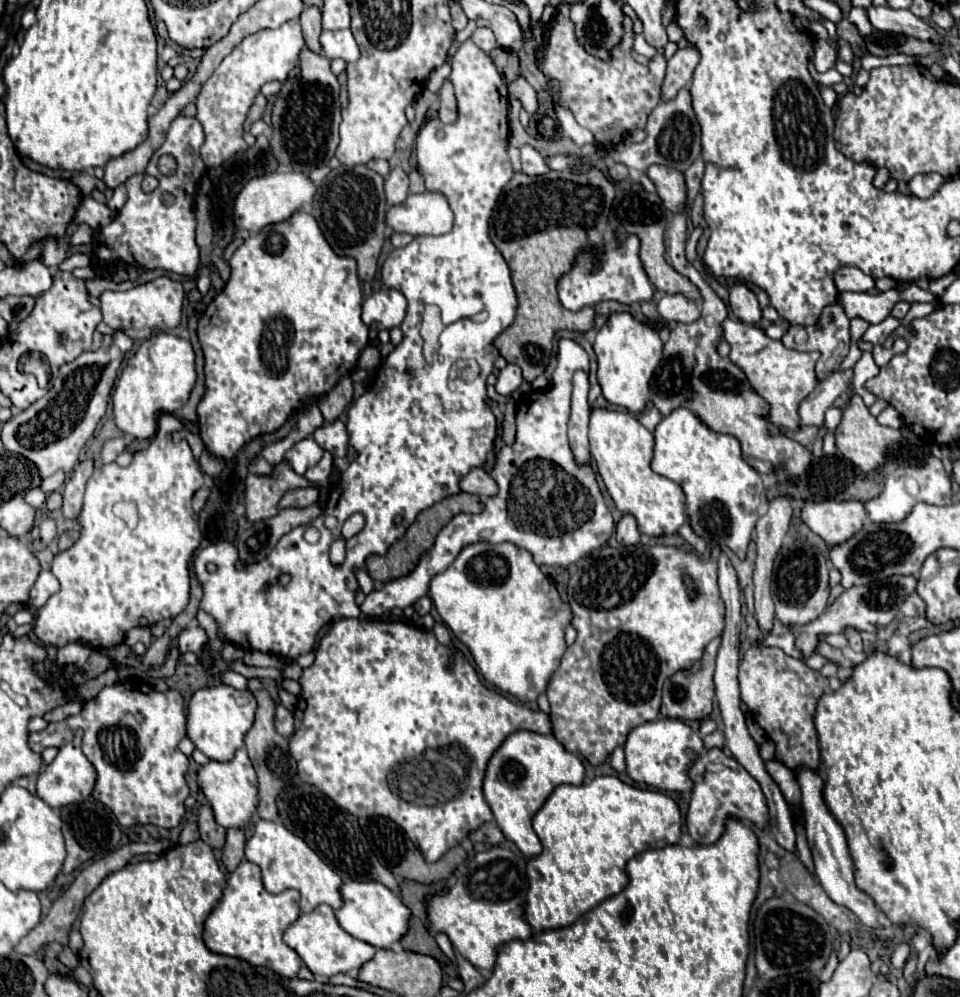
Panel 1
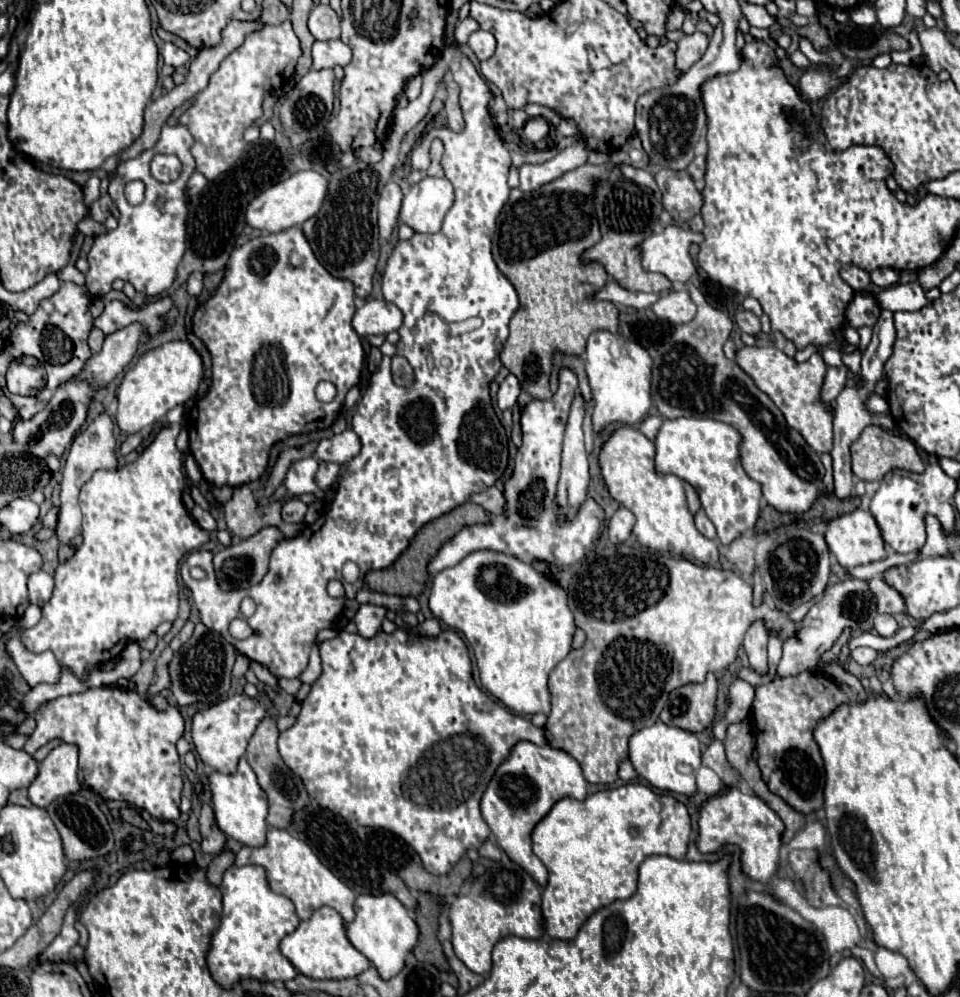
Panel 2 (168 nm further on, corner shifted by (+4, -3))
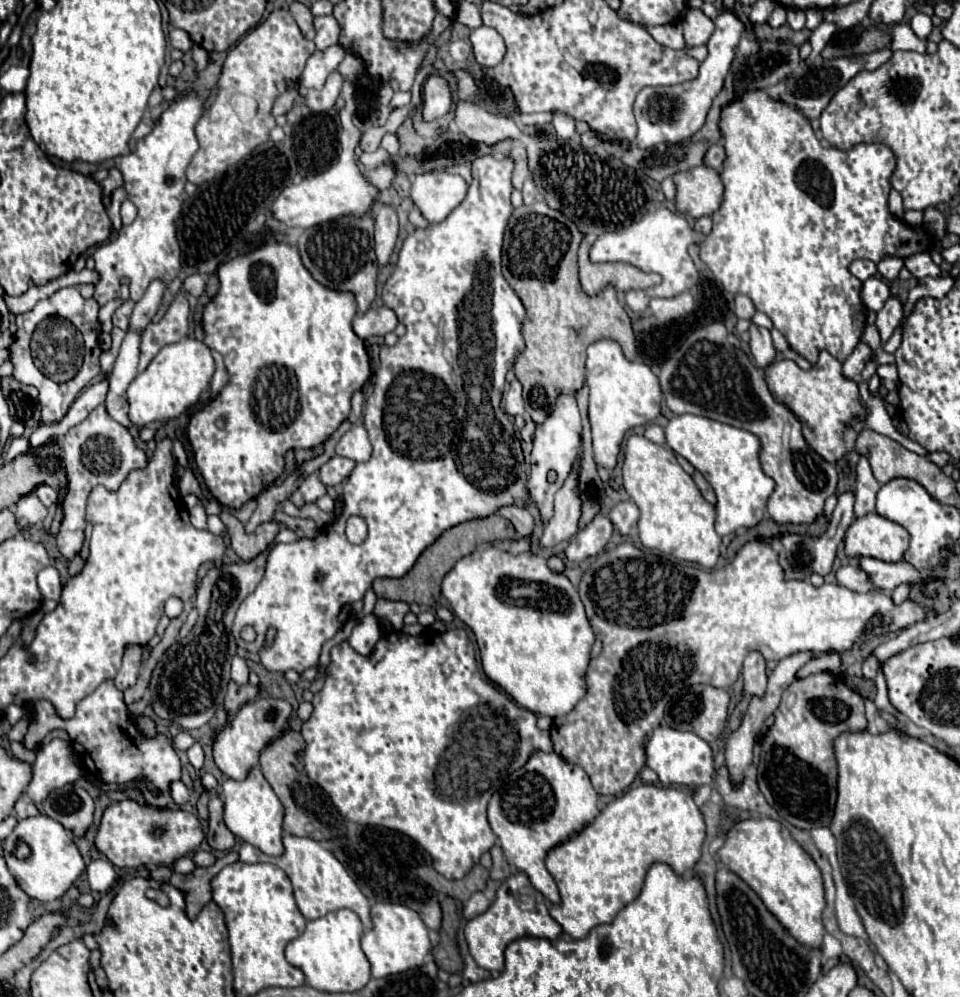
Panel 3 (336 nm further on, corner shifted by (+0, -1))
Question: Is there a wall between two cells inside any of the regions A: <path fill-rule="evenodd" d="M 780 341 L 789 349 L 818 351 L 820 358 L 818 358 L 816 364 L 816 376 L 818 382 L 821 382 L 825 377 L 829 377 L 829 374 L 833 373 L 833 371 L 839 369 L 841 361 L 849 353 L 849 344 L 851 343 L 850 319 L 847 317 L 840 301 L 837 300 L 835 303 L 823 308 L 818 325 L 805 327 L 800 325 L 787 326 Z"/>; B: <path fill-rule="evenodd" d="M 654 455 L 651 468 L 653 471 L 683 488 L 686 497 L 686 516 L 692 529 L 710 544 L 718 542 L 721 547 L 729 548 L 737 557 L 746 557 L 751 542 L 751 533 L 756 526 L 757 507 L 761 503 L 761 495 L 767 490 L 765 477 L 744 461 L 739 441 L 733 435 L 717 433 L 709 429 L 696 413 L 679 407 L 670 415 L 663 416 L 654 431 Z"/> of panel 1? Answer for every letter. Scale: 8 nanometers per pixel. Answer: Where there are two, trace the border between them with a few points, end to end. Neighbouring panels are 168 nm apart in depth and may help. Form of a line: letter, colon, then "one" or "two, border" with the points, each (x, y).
A: one
B: one

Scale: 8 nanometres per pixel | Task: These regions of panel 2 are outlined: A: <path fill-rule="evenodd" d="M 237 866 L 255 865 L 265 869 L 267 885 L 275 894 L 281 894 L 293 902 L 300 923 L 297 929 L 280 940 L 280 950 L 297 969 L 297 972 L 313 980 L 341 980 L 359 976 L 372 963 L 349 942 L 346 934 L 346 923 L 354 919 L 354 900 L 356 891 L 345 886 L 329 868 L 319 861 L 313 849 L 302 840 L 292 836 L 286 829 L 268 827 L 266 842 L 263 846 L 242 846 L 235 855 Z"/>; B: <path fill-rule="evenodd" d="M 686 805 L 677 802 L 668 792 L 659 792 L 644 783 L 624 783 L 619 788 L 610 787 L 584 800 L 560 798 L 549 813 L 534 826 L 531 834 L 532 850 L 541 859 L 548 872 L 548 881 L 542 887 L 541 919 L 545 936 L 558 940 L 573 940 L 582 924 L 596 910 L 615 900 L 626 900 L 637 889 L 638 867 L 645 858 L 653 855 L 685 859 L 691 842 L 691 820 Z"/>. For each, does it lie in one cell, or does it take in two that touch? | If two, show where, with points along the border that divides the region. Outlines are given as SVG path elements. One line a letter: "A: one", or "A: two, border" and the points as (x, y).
A: two, border (300, 921), (306, 919), (321, 905), (328, 905), (339, 914), (345, 923)
B: one

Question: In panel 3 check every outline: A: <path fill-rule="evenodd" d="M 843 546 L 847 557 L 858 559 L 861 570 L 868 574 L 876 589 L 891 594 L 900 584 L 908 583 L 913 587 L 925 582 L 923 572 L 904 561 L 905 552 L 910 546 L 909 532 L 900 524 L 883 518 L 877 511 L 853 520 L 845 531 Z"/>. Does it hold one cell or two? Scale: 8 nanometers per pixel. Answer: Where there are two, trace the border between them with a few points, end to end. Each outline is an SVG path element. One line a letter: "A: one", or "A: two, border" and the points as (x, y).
A: two, border (858, 559), (864, 555), (884, 561), (903, 560)

